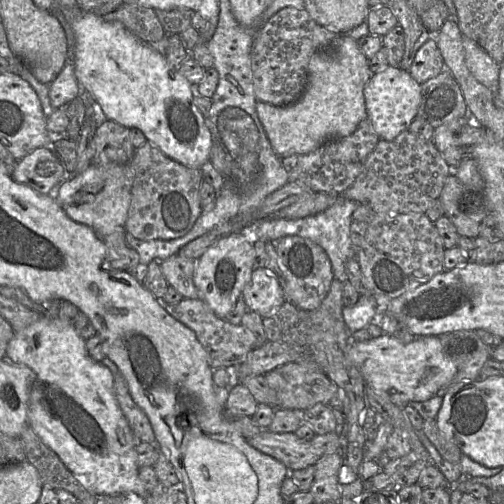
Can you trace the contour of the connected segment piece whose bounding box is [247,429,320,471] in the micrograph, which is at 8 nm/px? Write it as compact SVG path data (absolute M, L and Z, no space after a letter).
M262 429L247 442L258 451L282 462L290 471L315 465L320 456L310 441L302 440L295 433L273 433Z

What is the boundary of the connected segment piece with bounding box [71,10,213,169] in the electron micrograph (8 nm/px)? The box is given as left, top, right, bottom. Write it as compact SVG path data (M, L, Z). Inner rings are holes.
M81 11L79 14L74 14L72 17L71 28L75 36L75 48L73 56L73 64L75 76L78 83L84 88L97 104L98 110L102 118L114 121L120 125L130 129L137 128L143 132L148 142L159 148L166 156L185 165L189 168L200 169L200 167L210 160L210 151L213 144L211 132L207 126L207 120L200 113L194 103L194 97L197 94L195 86L193 86L180 72L179 69L174 69L167 61L164 54L154 49L150 44L147 44L137 38L124 25L118 21L106 21L93 11Z

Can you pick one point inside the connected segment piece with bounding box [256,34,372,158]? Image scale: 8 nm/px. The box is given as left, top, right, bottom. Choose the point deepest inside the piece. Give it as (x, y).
(332, 106)

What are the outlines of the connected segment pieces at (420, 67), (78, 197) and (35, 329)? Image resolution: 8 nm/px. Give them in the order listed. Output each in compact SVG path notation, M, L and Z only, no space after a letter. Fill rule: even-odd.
M435 37L428 39L417 51L409 73L420 85L445 69Z
M131 161L127 164L92 163L83 172L67 176L58 188L56 200L70 219L91 227L97 235L103 237L113 232L116 227L124 227L133 182Z
M42 315L36 322L14 333L2 360L25 365L35 373L28 401L28 426L86 490L96 496L135 493L146 500L148 494L139 479L138 440L116 400L114 377L106 366L89 356L85 339L80 337L73 324Z

